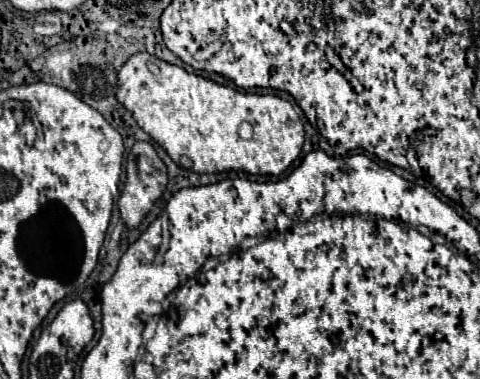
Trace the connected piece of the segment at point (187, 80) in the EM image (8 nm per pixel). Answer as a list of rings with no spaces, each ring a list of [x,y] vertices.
[[[138,52],[126,60],[118,72],[118,102],[132,112],[138,126],[150,134],[178,164],[180,156],[192,160],[192,170],[204,172],[226,172],[242,170],[248,174],[282,174],[302,152],[304,126],[292,104],[274,94],[248,94],[236,88],[218,84],[200,74],[188,72],[182,66],[168,64],[148,52]]]

